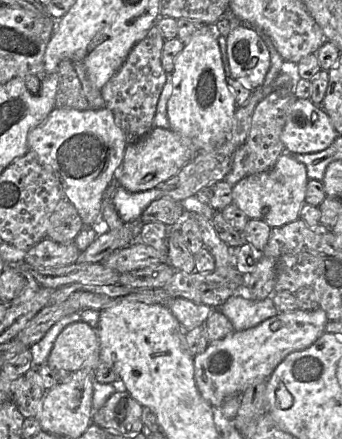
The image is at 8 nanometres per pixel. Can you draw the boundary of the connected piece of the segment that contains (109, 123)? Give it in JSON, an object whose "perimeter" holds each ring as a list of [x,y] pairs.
{"perimeter":[[[106,106],[96,110],[55,107],[44,122],[30,131],[28,145],[57,181],[63,198],[75,206],[84,228],[99,223],[103,193],[109,183],[117,179],[127,145],[111,110]]]}

